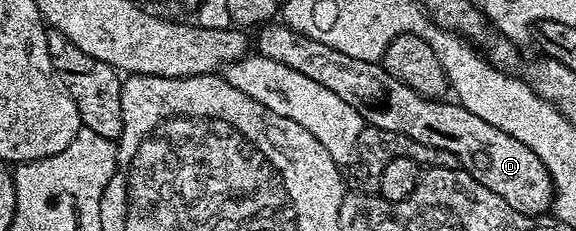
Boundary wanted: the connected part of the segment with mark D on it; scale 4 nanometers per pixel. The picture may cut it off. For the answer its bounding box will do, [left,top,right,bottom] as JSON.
[254,21,554,214]

